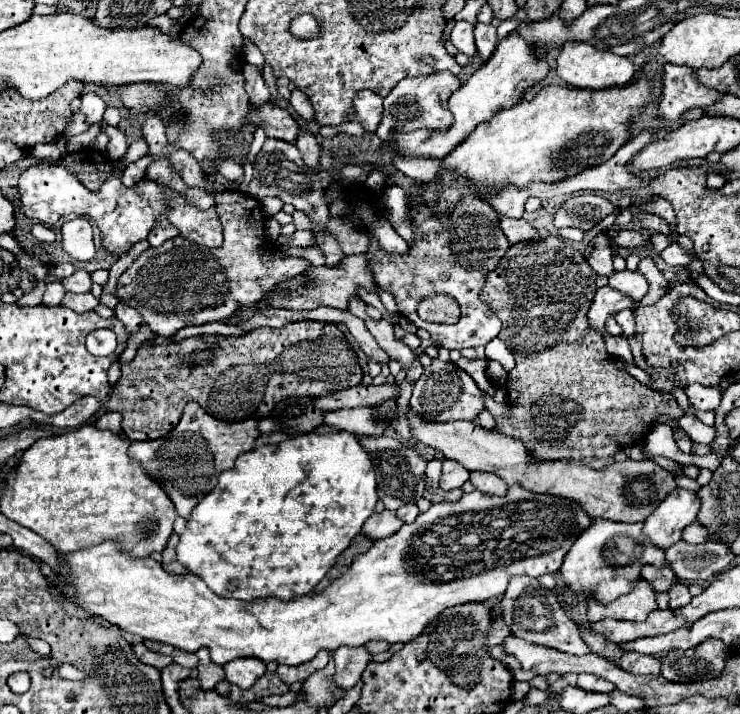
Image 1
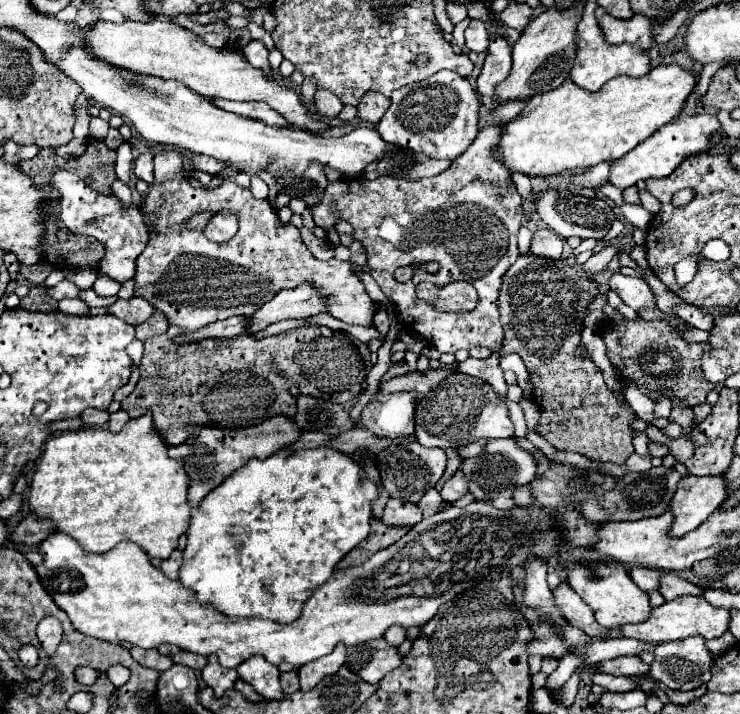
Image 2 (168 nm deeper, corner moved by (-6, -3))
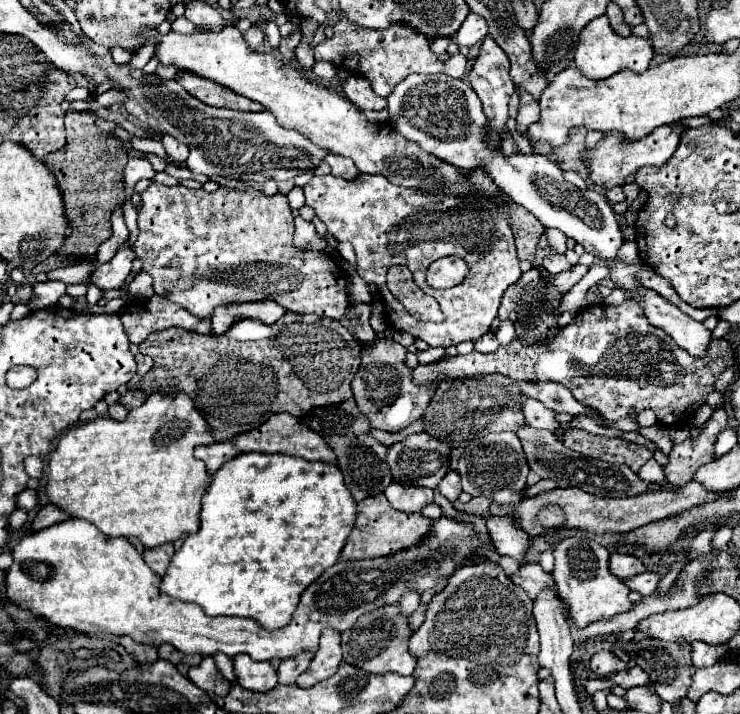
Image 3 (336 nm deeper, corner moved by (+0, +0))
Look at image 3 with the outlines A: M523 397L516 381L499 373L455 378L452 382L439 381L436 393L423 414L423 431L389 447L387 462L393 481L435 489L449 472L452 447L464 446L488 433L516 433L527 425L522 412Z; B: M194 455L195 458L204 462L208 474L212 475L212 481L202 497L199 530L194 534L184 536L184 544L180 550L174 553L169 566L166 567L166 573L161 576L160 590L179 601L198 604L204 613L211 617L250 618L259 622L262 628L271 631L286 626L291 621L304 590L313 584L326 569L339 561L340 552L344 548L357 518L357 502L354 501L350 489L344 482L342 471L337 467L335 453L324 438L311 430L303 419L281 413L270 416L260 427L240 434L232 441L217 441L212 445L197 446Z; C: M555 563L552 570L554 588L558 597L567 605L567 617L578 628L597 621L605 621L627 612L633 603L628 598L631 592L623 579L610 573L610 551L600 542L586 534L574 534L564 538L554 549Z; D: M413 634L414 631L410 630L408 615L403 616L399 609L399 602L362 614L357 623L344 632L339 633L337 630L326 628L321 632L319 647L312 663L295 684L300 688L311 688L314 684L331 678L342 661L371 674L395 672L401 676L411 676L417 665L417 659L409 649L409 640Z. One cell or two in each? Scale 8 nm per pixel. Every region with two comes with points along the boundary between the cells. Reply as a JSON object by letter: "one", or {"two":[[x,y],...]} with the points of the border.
{"A":{"two":[[422,431],[430,433],[451,447]]},"B":{"two":[[336,465],[321,460],[308,460],[291,454],[247,451],[227,461],[212,475]]},"C":"one","D":{"two":[[341,633],[340,647],[343,660]]}}

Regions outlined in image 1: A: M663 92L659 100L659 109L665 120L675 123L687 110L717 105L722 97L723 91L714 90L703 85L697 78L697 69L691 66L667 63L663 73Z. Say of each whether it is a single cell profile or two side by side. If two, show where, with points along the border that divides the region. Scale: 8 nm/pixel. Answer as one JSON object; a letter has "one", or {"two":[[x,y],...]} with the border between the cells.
{"A":"one"}

